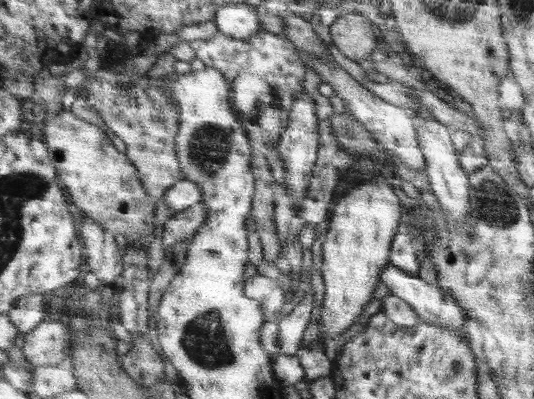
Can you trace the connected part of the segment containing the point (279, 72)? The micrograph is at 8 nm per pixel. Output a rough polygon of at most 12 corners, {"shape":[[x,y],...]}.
{"shape":[[262,30],[193,40],[222,71],[230,108],[256,145],[274,147],[304,91],[295,44]]}

